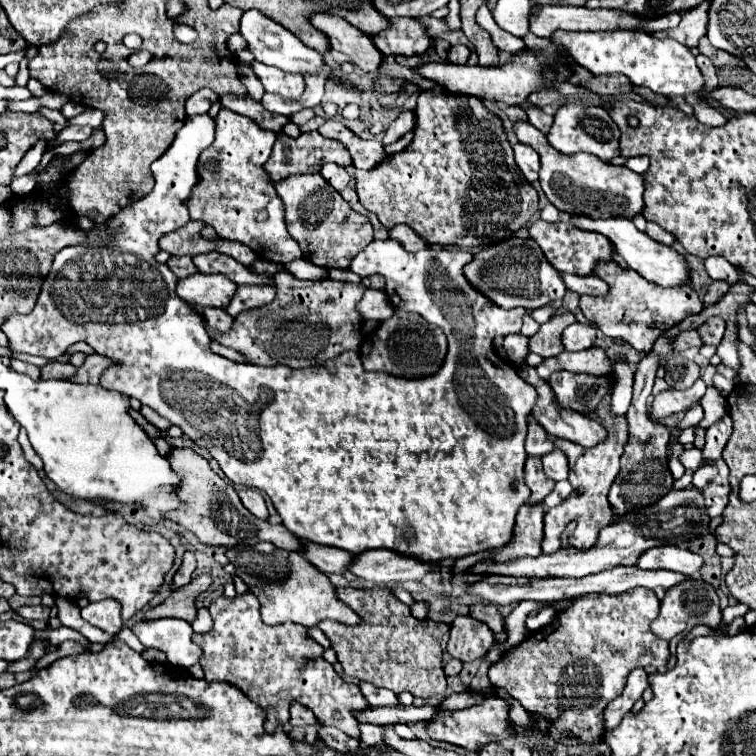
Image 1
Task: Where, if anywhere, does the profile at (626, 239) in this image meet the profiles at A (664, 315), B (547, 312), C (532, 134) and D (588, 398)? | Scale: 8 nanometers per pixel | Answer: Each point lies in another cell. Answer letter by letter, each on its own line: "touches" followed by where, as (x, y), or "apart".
A: touches (646, 278)
B: apart
C: touches (604, 218)
D: apart

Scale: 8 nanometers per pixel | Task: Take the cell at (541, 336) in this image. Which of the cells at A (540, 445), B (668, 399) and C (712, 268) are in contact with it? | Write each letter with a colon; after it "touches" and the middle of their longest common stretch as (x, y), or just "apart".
A: apart
B: apart
C: apart

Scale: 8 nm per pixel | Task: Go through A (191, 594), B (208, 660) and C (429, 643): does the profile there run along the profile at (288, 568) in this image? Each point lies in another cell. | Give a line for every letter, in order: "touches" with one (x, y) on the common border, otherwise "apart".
A: apart
B: touches (272, 624)
C: touches (348, 606)

